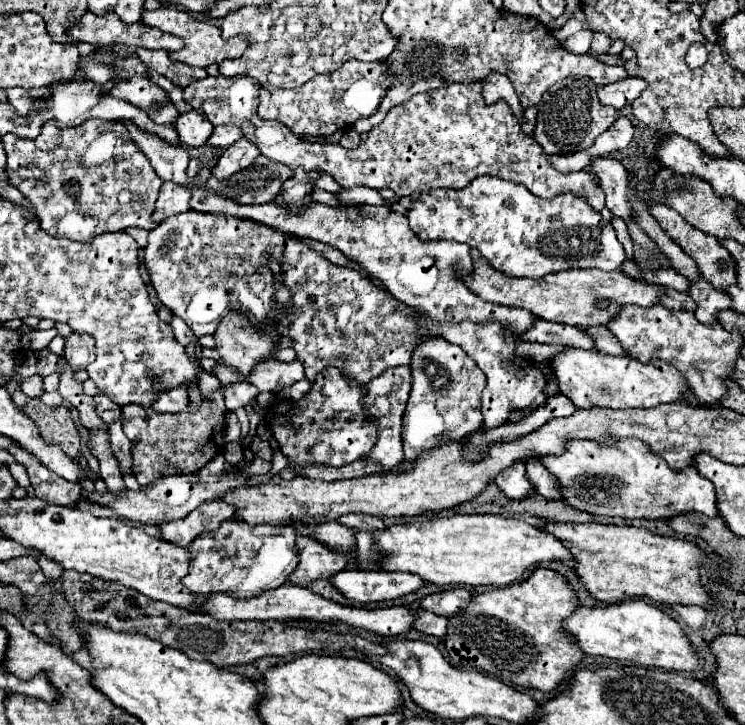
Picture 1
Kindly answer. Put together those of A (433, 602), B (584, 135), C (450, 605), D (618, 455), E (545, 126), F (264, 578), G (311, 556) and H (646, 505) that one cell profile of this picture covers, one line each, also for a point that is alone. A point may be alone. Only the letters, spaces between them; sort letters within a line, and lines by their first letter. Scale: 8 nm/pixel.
A C
B E
D H
F
G

